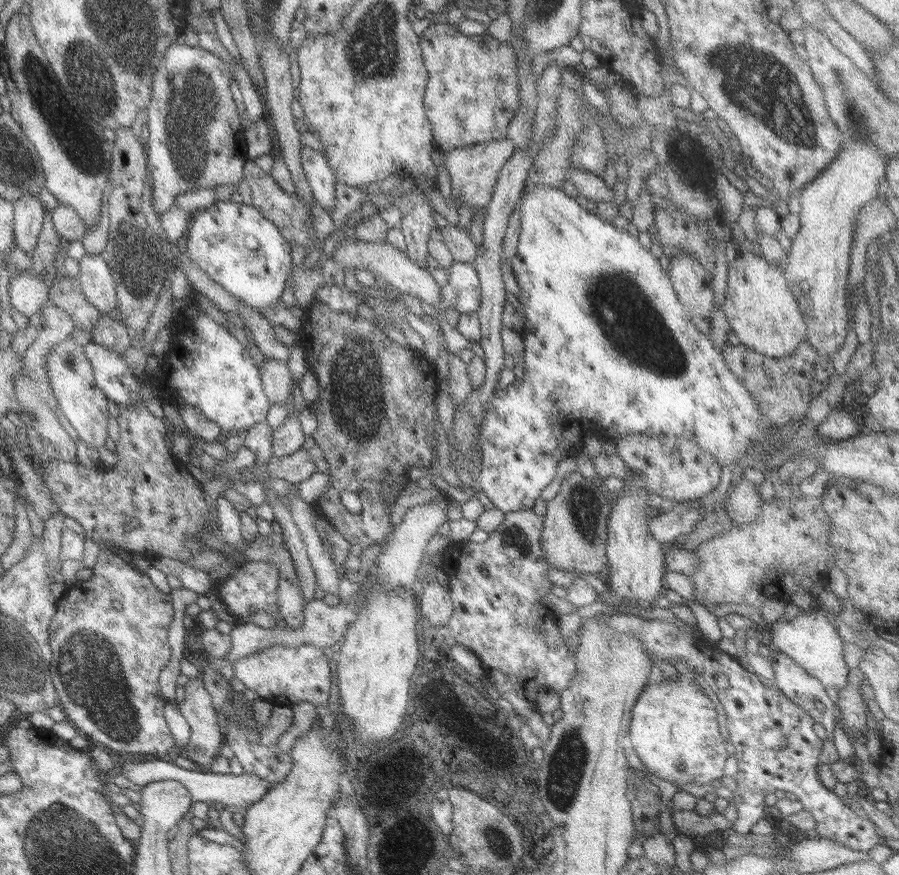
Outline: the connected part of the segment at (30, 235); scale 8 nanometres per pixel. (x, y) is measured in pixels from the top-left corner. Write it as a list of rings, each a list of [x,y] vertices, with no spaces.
[[[26,194],[12,202],[14,244],[23,252],[31,254],[42,228],[44,205],[35,196]]]

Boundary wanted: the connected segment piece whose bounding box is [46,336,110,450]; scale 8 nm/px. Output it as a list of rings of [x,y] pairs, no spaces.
[[[68,336],[46,354],[46,369],[56,407],[77,434],[77,442],[95,450],[104,446],[107,420],[110,417],[106,408],[107,400],[95,386],[91,365],[82,347],[73,343],[73,339]]]

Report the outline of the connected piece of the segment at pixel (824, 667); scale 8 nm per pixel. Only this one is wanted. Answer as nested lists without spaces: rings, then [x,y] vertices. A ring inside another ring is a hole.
[[[813,609],[802,610],[794,619],[774,622],[767,627],[770,632],[767,642],[772,650],[787,655],[799,668],[809,676],[818,680],[824,690],[828,688],[841,689],[847,684],[848,668],[843,662],[843,641],[833,629],[831,623],[821,613]]]

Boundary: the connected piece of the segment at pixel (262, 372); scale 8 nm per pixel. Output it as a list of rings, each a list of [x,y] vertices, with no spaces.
[[[264,357],[258,367],[260,385],[268,404],[284,404],[289,397],[292,380],[286,363]]]

